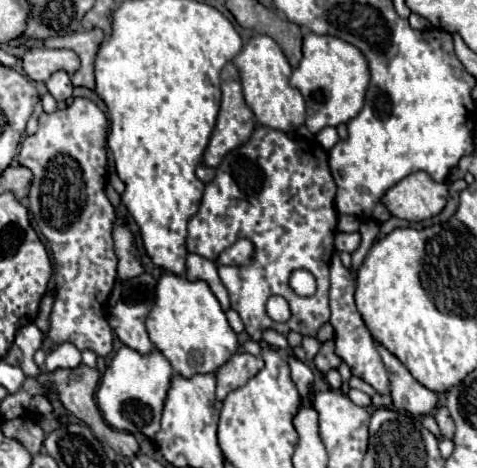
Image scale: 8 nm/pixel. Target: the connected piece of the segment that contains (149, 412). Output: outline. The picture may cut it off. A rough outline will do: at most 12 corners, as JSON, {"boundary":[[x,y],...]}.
{"boundary":[[121,346],[97,390],[113,428],[153,438],[173,368]]}

